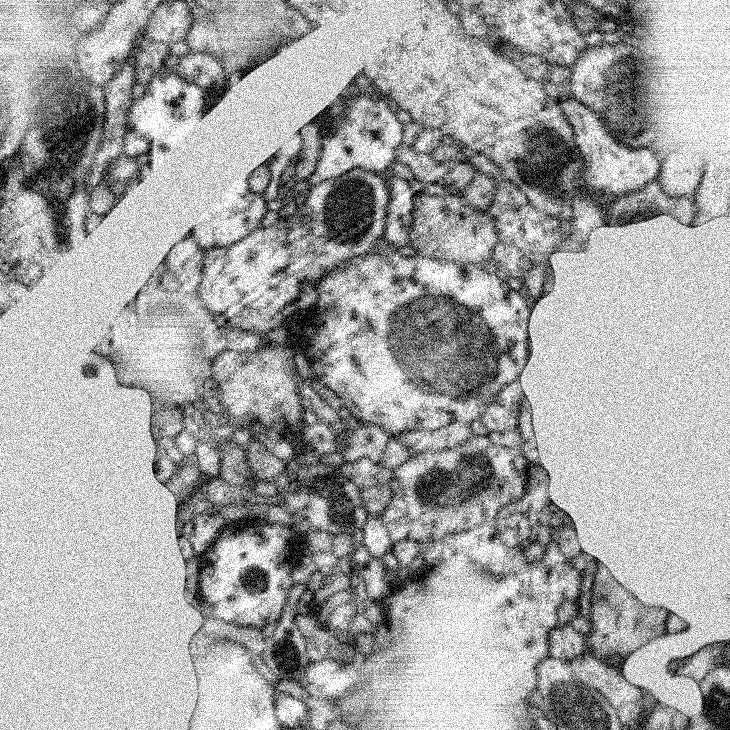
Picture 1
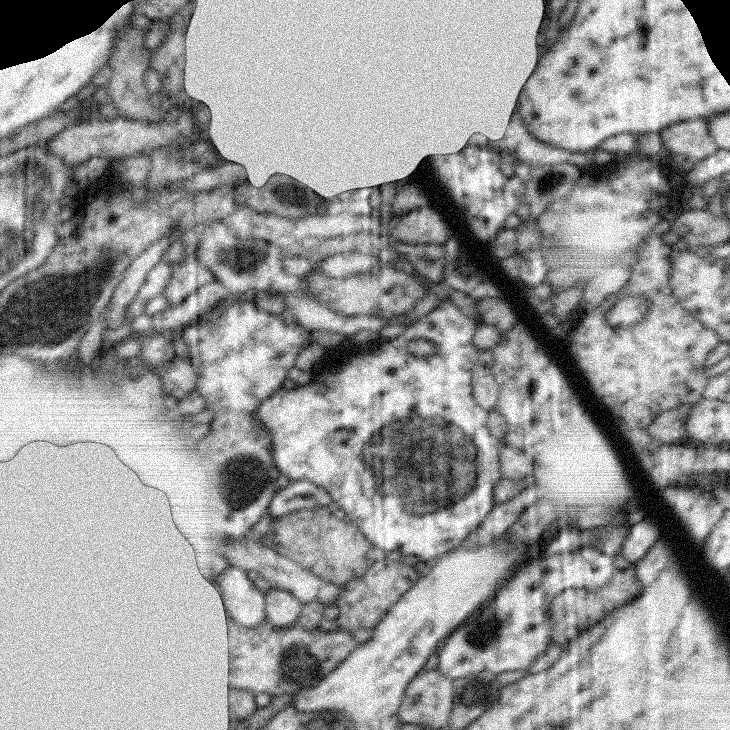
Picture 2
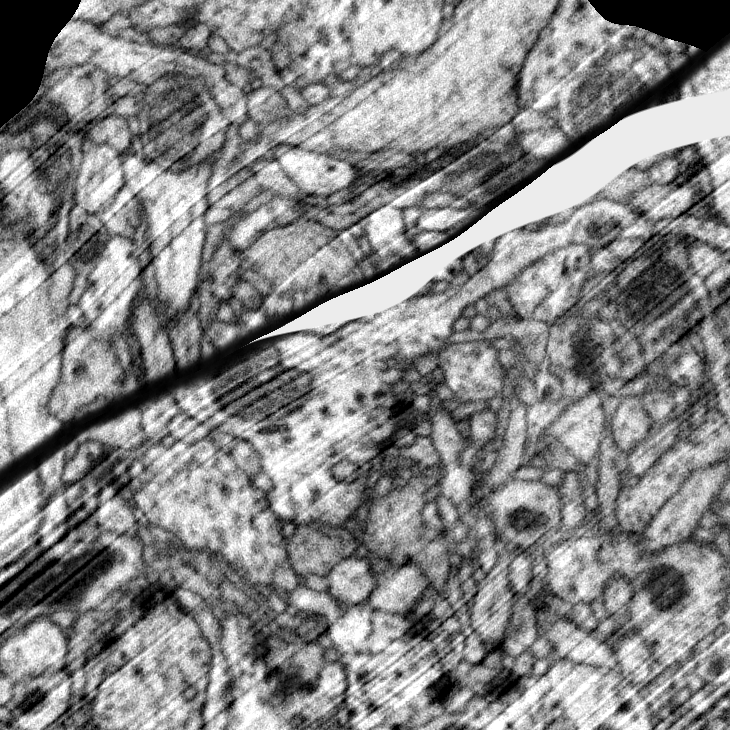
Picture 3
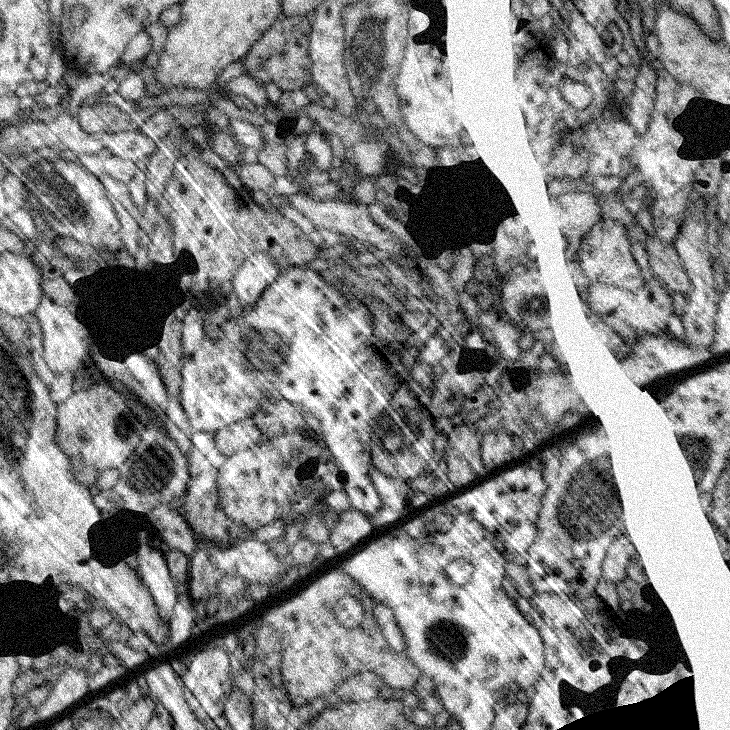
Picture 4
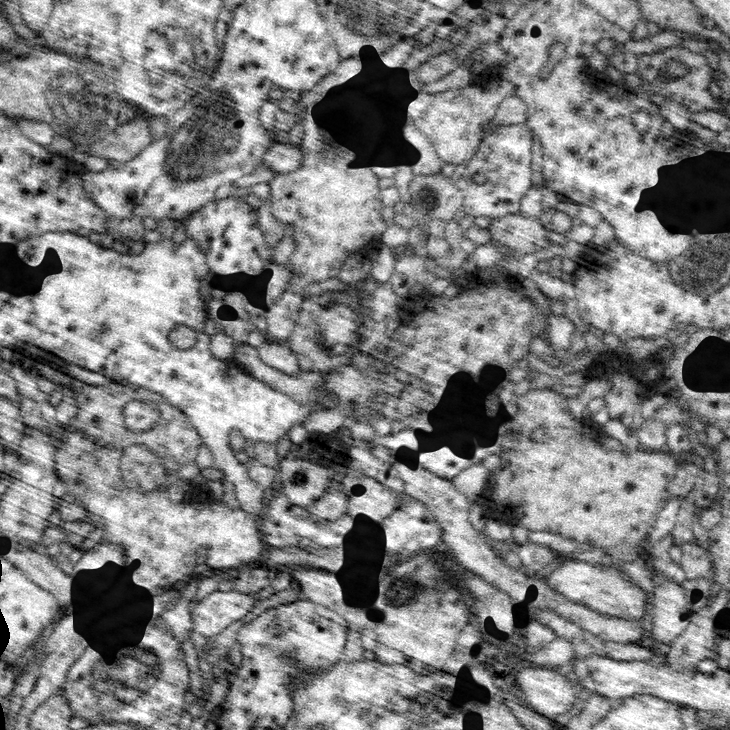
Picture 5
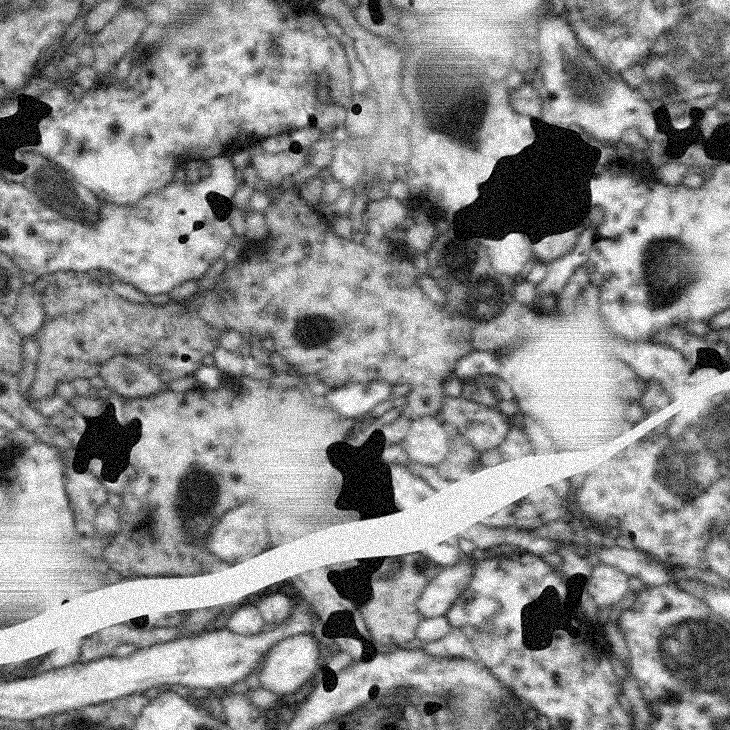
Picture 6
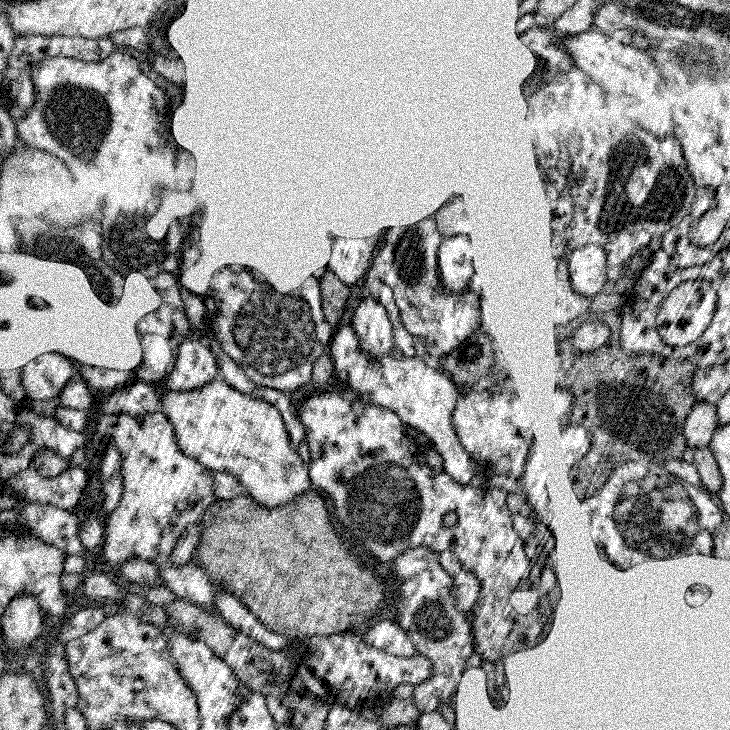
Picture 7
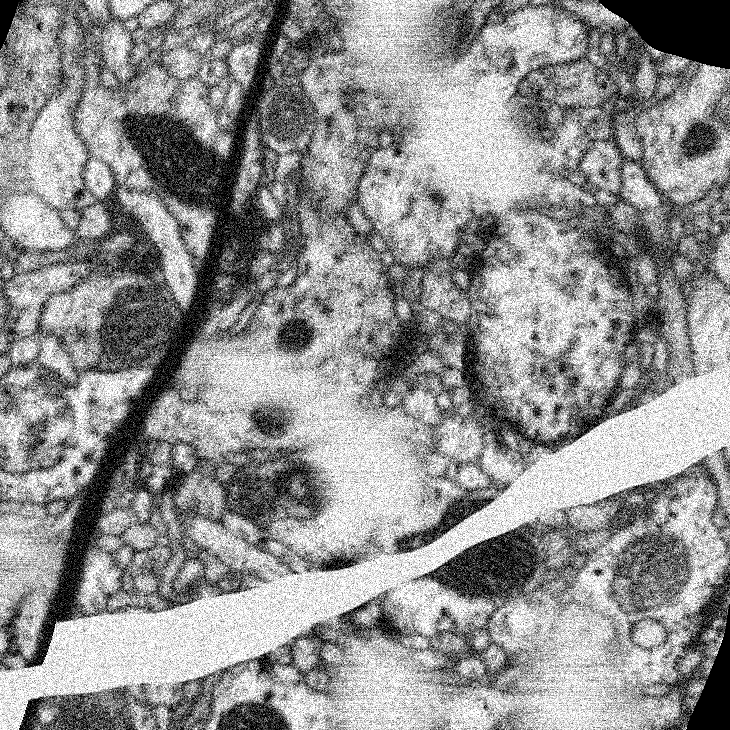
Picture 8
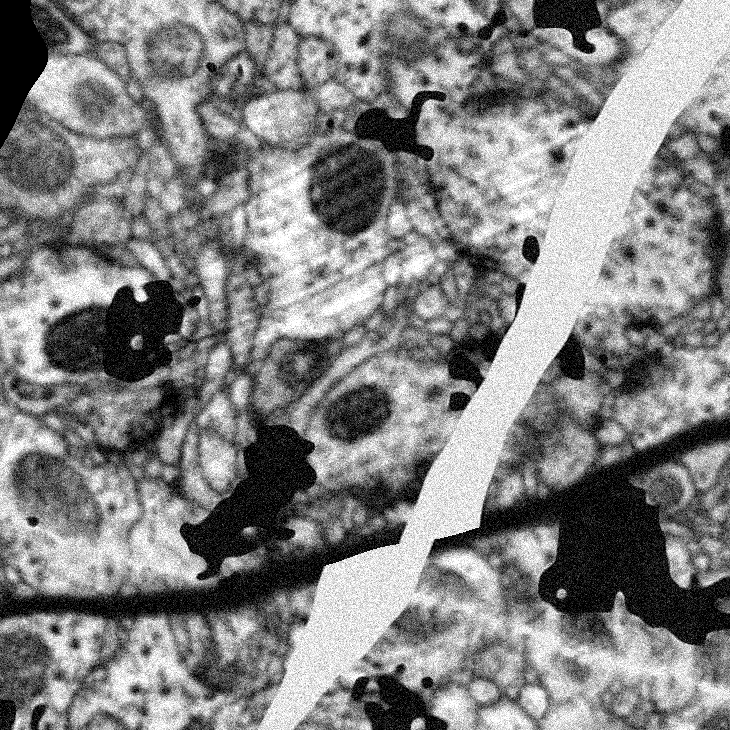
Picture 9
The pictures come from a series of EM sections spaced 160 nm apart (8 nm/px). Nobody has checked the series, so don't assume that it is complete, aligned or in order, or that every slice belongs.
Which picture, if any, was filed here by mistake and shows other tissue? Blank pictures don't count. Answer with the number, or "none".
7

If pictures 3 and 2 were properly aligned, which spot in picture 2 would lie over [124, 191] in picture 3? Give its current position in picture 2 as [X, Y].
[409, 710]

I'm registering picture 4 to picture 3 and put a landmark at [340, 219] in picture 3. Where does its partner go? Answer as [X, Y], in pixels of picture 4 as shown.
[228, 174]

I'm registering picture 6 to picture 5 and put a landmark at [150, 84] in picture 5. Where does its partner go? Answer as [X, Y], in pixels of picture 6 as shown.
[636, 24]

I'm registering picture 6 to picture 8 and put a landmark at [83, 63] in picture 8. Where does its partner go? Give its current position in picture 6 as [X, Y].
[141, 658]

